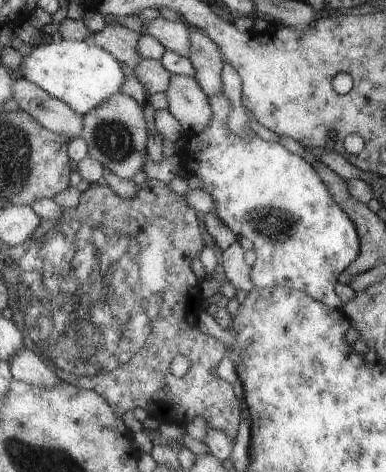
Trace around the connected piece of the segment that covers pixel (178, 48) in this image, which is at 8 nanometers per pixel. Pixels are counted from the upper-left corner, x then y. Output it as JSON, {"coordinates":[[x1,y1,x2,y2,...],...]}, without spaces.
{"coordinates":[[163,17,142,22,143,33,156,38,165,51,173,51,175,54,189,56,188,28,183,22,170,23]]}

